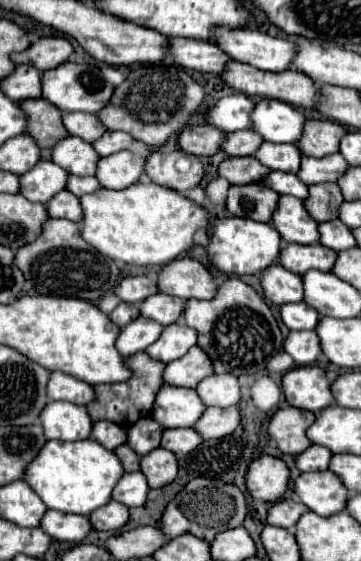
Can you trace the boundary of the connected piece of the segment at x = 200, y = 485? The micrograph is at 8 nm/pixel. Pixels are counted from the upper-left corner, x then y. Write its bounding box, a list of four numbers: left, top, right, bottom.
[162,478,246,540]

